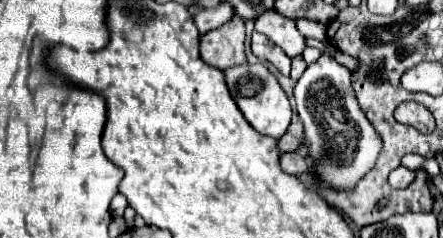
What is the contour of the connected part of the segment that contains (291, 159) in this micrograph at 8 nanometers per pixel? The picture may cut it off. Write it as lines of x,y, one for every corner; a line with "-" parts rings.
295,151
295,153
281,153
281,169
289,175
299,175
299,173
305,173
309,167
305,155
301,151

